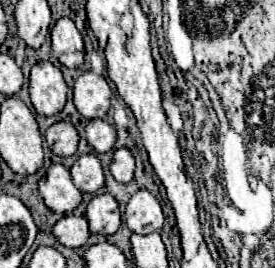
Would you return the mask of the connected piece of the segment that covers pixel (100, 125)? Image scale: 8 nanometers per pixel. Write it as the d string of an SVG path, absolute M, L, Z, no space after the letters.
M94 118L86 124L86 140L94 152L102 154L102 152L112 150L114 142L116 142L116 132L106 120Z

